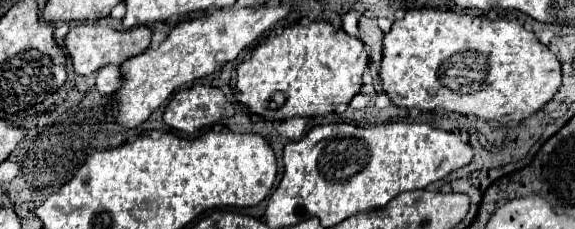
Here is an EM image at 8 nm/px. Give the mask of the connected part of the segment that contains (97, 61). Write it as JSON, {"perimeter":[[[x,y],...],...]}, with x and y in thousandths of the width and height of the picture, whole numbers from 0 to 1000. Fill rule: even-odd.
{"perimeter":[[[148,92],[148,100],[130,109],[117,144],[113,214],[117,214],[117,240],[127,275],[127,310],[134,328],[158,328],[183,284],[214,275],[235,240],[245,240],[259,205],[259,179],[263,179],[263,127],[259,118],[238,118],[228,135],[200,135],[186,109],[172,109],[165,92]]]}

